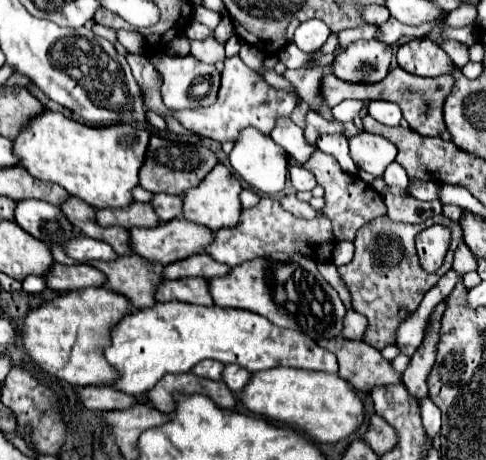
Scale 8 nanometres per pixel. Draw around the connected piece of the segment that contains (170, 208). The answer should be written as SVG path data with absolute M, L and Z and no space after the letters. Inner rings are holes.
M157 193L157 195L153 195L153 199L149 203L161 221L171 221L175 217L181 217L181 203L179 203L177 195Z

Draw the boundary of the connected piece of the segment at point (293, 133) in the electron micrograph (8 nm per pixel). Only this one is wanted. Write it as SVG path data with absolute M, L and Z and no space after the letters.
M283 119L283 123L279 123L279 127L271 131L271 139L277 145L281 145L299 165L305 164L311 157L311 153L317 149L316 145L307 143L303 131L291 119Z

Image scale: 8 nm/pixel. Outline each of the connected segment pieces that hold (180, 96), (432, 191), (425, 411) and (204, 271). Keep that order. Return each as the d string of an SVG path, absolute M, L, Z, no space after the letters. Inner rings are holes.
M147 53L147 59L157 67L157 71L163 75L163 103L171 111L181 111L181 109L193 109L193 107L209 107L217 99L217 89L219 89L219 71L215 65L207 65L193 55L185 57L171 57L167 53Z
M415 181L415 183L409 183L409 189L407 191L421 201L439 199L437 185L434 181ZM419 187L423 187L423 189L419 189Z
M423 399L419 405L421 405L421 417L423 417L423 427L427 431L427 437L433 439L441 429L441 411L429 399Z
M197 253L191 257L185 257L181 261L175 261L171 265L167 265L163 269L163 277L165 279L181 279L181 277L203 277L203 279L211 279L211 277L219 277L229 273L231 269L227 265L215 263L215 259L211 259L207 253Z

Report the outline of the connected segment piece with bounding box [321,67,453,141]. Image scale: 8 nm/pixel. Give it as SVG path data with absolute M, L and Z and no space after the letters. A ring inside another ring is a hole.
M395 67L389 71L389 75L375 85L363 85L363 83L343 83L341 79L335 79L335 75L325 75L321 79L321 99L327 107L333 107L345 99L383 99L383 101L393 101L401 107L403 117L411 125L413 131L427 135L427 137L441 137L445 141L451 141L447 135L447 127L443 127L443 99L451 91L453 79L449 75L439 75L439 77L417 77L401 67Z

